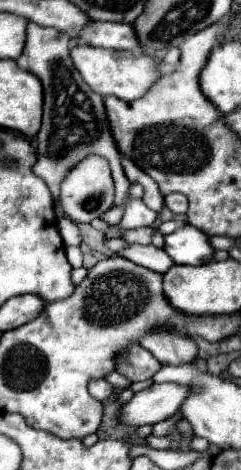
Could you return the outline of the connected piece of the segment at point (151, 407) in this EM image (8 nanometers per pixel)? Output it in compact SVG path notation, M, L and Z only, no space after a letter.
M151 384L149 388L135 392L131 402L121 412L121 424L145 426L157 424L179 412L183 400L187 400L191 388L181 384Z

